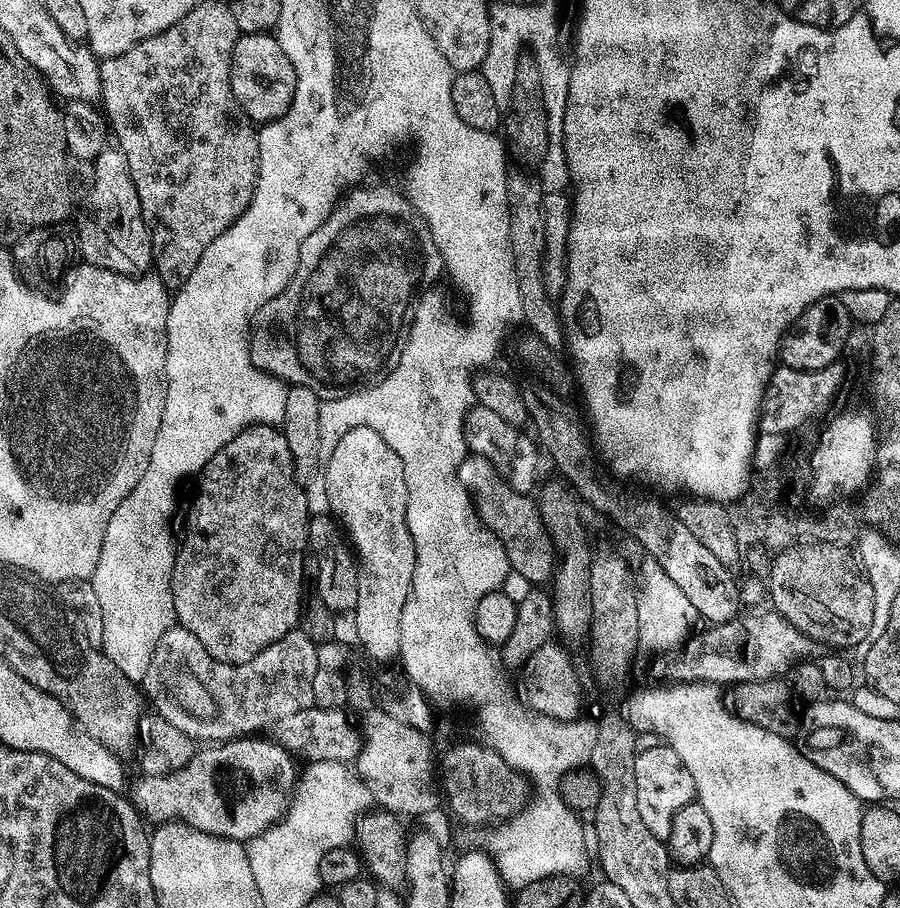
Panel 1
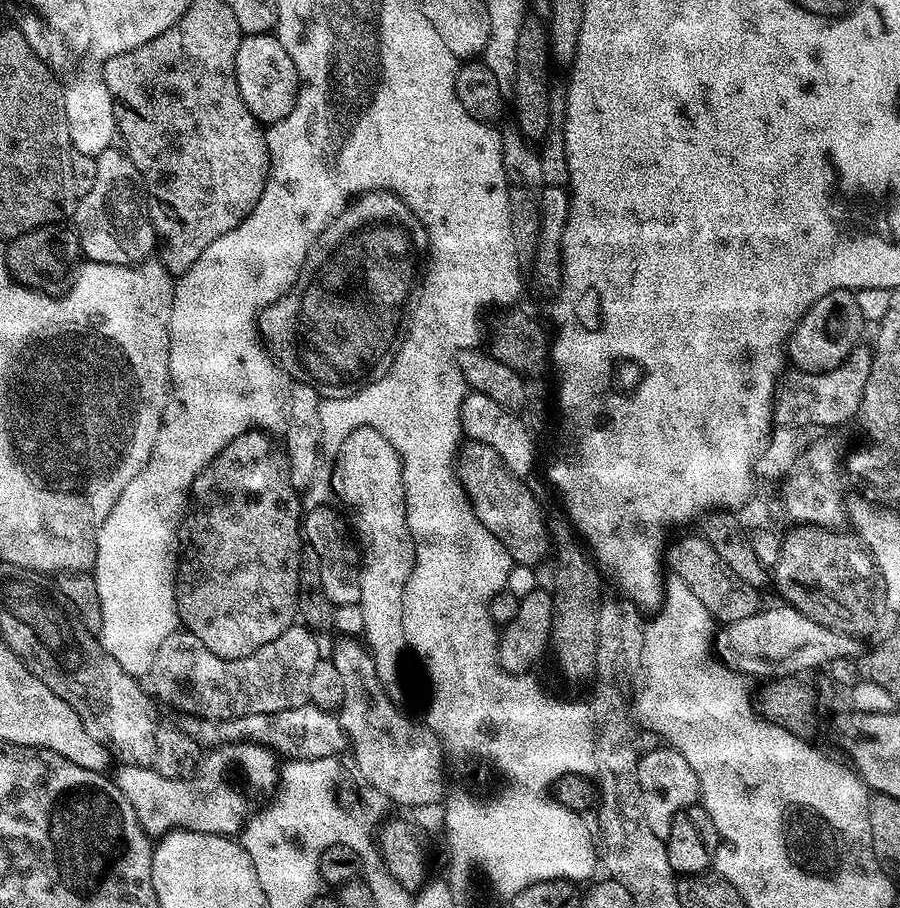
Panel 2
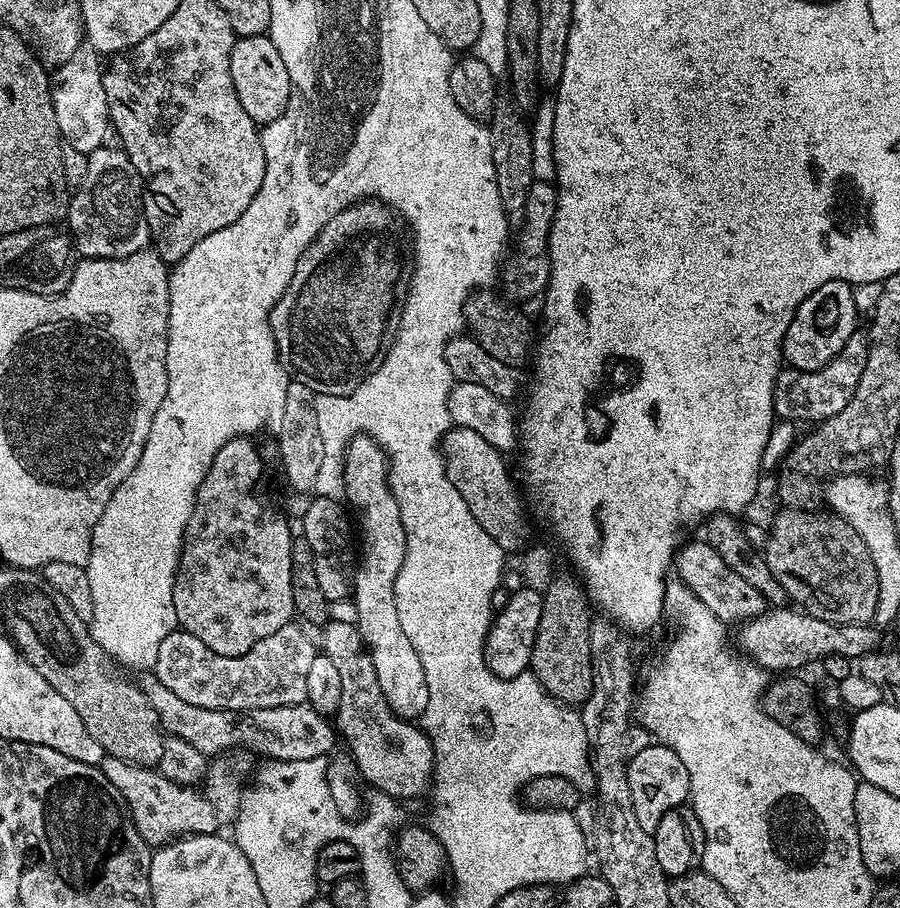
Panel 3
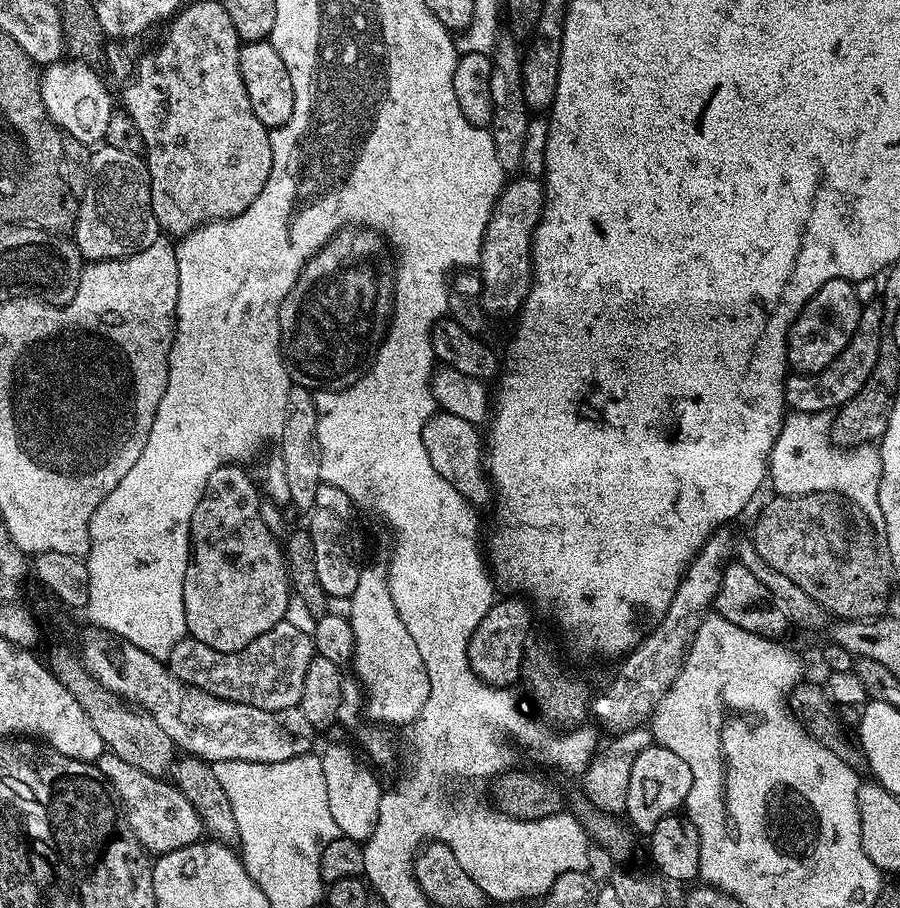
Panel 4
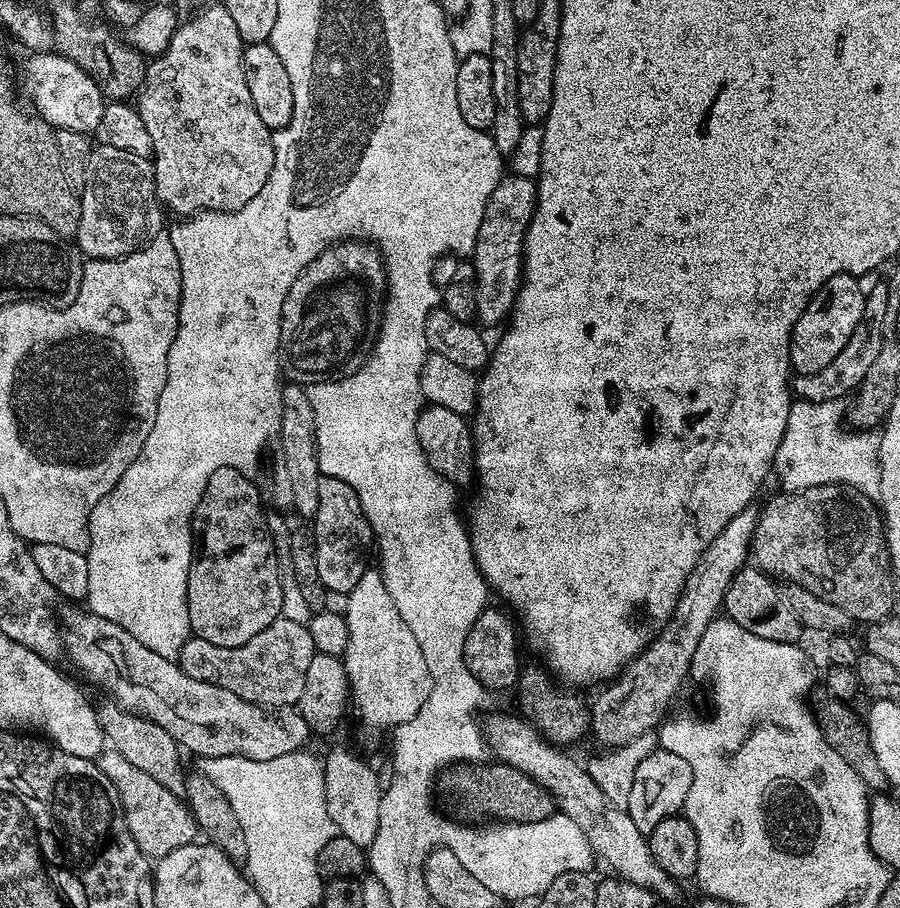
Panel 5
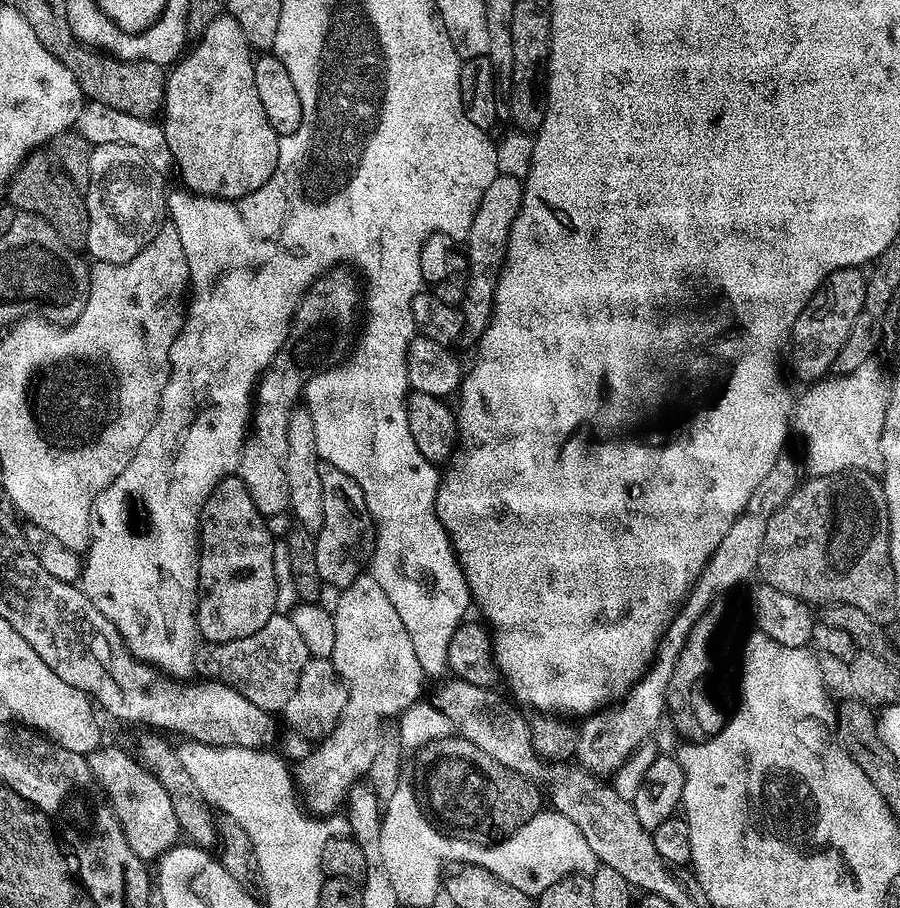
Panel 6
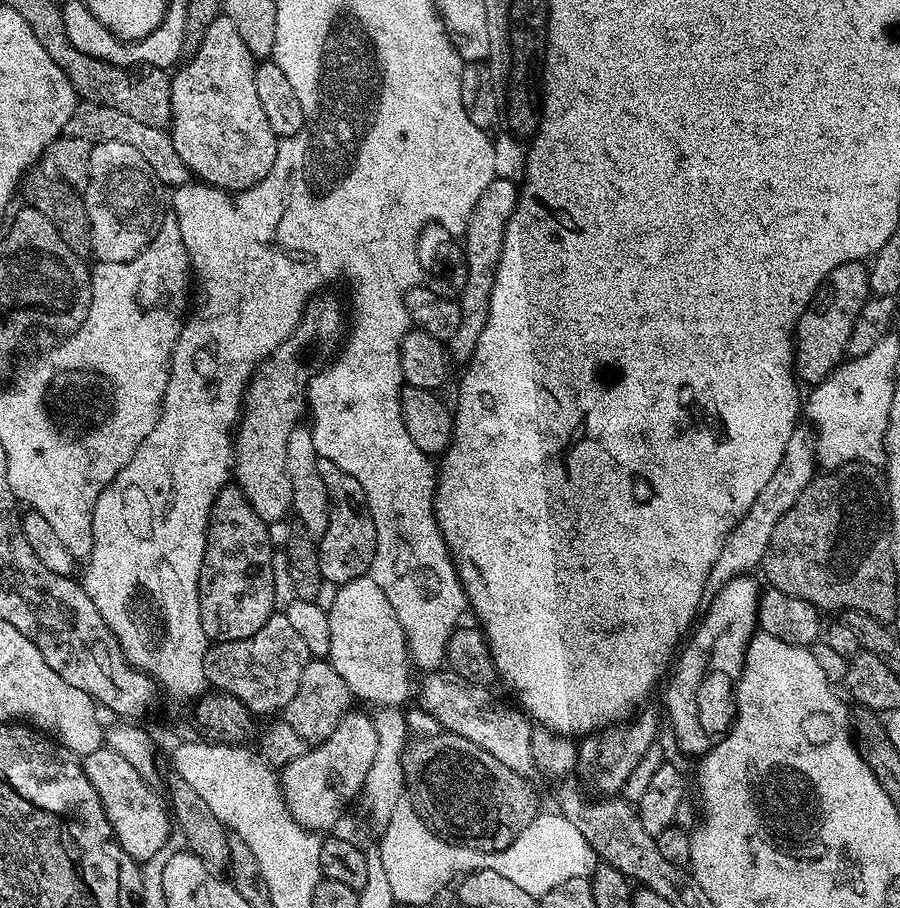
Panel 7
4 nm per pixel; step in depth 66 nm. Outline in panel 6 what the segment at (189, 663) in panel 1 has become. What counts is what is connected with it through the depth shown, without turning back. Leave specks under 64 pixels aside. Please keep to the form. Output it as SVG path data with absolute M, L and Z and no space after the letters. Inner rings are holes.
M274 615L262 630L254 630L250 638L238 638L221 644L201 643L196 650L195 671L201 677L217 680L250 698L254 706L276 714L290 702L294 690L298 690L298 678L302 678L302 666L310 658L306 642L294 622L287 615Z

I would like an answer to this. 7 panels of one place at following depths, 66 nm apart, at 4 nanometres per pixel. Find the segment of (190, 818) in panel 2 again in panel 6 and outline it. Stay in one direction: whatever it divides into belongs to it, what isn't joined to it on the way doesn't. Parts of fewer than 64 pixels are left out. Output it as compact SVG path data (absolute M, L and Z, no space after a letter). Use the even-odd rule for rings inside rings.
M101 746L88 753L87 757L97 784L108 797L108 803L112 805L114 814L126 834L126 842L130 842L130 850L134 850L134 854L138 854L140 860L156 862L171 848L177 847L179 840L176 839L181 839L182 833L178 826L178 818L174 815L174 806L170 802L170 797L166 795L166 790L162 790L162 782L158 782L154 774L147 772L129 749L127 752L124 748Z

